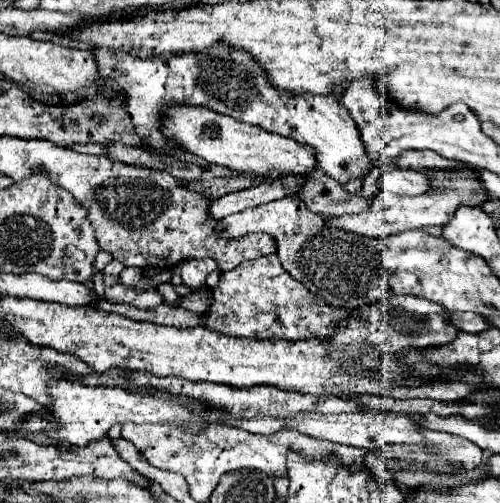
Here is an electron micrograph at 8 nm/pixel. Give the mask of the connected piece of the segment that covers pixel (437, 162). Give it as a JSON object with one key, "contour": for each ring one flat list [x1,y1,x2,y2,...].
{"contour":[[407,150,396,160,396,166,400,170,418,170,420,168,450,168,450,166,460,166,458,162,450,162,440,158,436,152,431,150]]}

